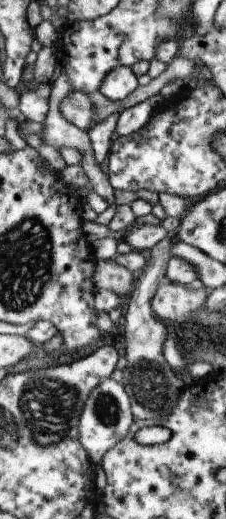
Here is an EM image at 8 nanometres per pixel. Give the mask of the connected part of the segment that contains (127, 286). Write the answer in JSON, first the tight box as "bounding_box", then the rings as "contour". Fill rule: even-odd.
{"bounding_box":[92,259,136,295],"contour":[[[99,259],[95,262],[92,276],[97,289],[109,289],[109,291],[115,291],[117,295],[125,295],[131,291],[136,275],[127,267],[123,267],[121,263],[115,263],[115,259]]]}

